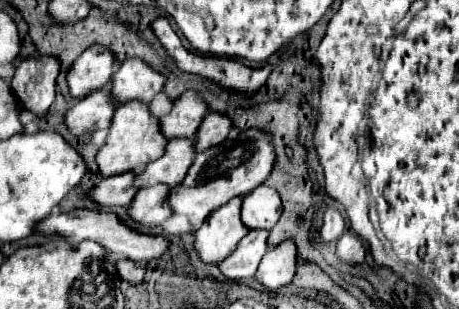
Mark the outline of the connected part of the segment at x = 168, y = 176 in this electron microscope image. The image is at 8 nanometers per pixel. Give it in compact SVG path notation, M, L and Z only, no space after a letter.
M169 140L165 146L165 154L147 164L145 170L135 174L135 188L147 188L155 184L177 186L179 180L185 178L187 168L197 154L191 142L193 140Z

